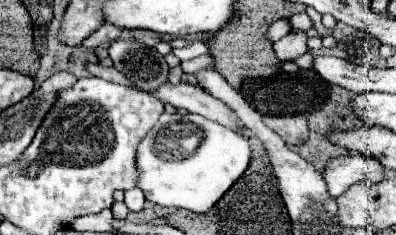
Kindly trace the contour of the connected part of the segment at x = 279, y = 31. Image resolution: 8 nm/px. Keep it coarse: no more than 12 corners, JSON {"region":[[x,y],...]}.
{"region":[[288,21],[268,27],[268,39],[278,41],[292,31]]}

